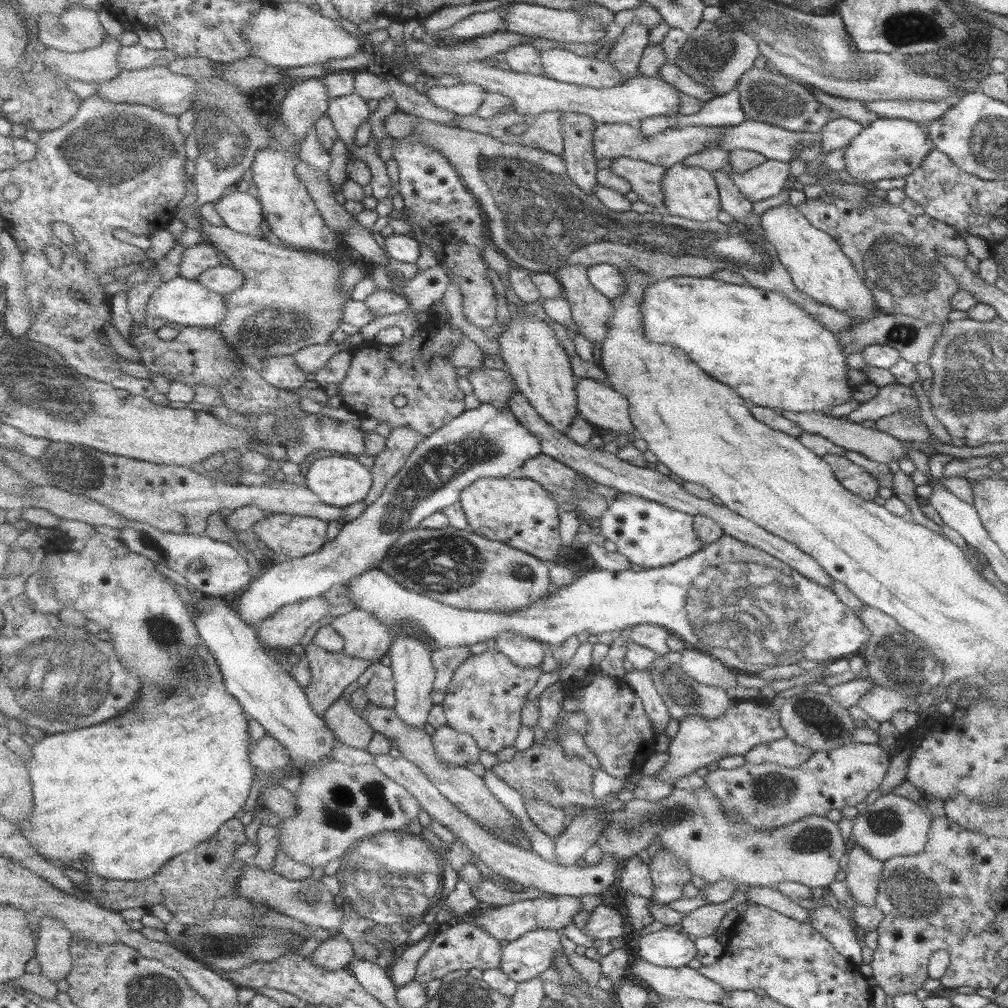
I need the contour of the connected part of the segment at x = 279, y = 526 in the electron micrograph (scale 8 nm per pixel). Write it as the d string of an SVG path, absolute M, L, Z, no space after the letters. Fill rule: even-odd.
M274 514L254 527L264 541L283 559L304 558L321 550L328 543L329 522L315 517Z

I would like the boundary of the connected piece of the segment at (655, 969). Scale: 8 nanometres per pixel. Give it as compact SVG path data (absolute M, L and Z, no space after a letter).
M640 956L638 959L634 958L631 973L633 978L654 988L662 1000L693 999L722 1003L722 999L729 994L690 966L667 968L652 964Z

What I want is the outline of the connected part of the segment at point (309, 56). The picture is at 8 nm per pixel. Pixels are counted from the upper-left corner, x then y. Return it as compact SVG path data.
M288 2L264 7L264 11L252 19L244 29L244 38L252 48L252 57L262 58L272 66L296 68L324 65L336 59L354 57L367 47L350 34L343 24L314 12L308 3Z

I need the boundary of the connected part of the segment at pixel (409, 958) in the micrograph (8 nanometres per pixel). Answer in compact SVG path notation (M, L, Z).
M423 938L419 943L412 944L411 948L404 950L391 970L391 977L397 988L408 986L418 977L418 967L426 953L430 950L430 939Z

